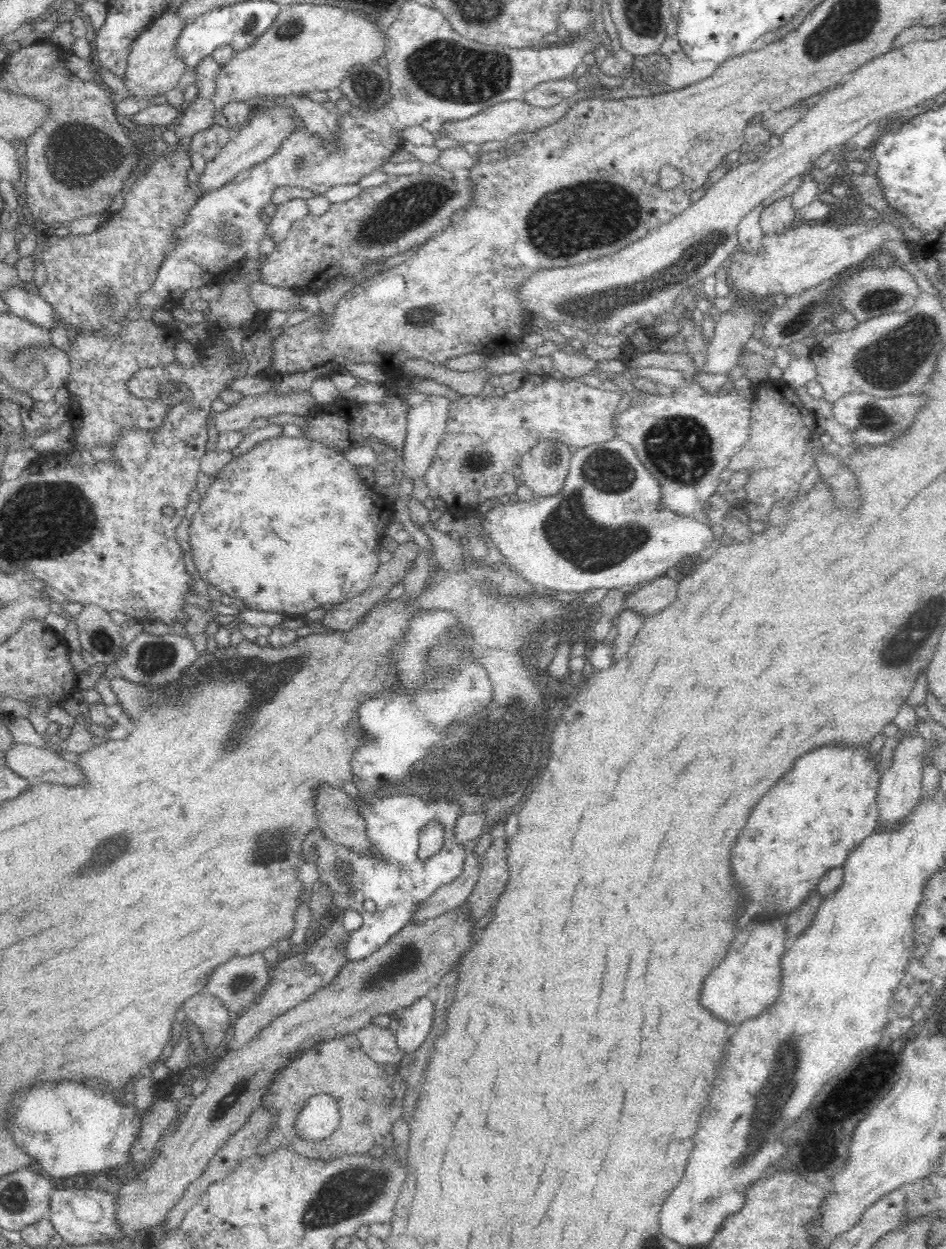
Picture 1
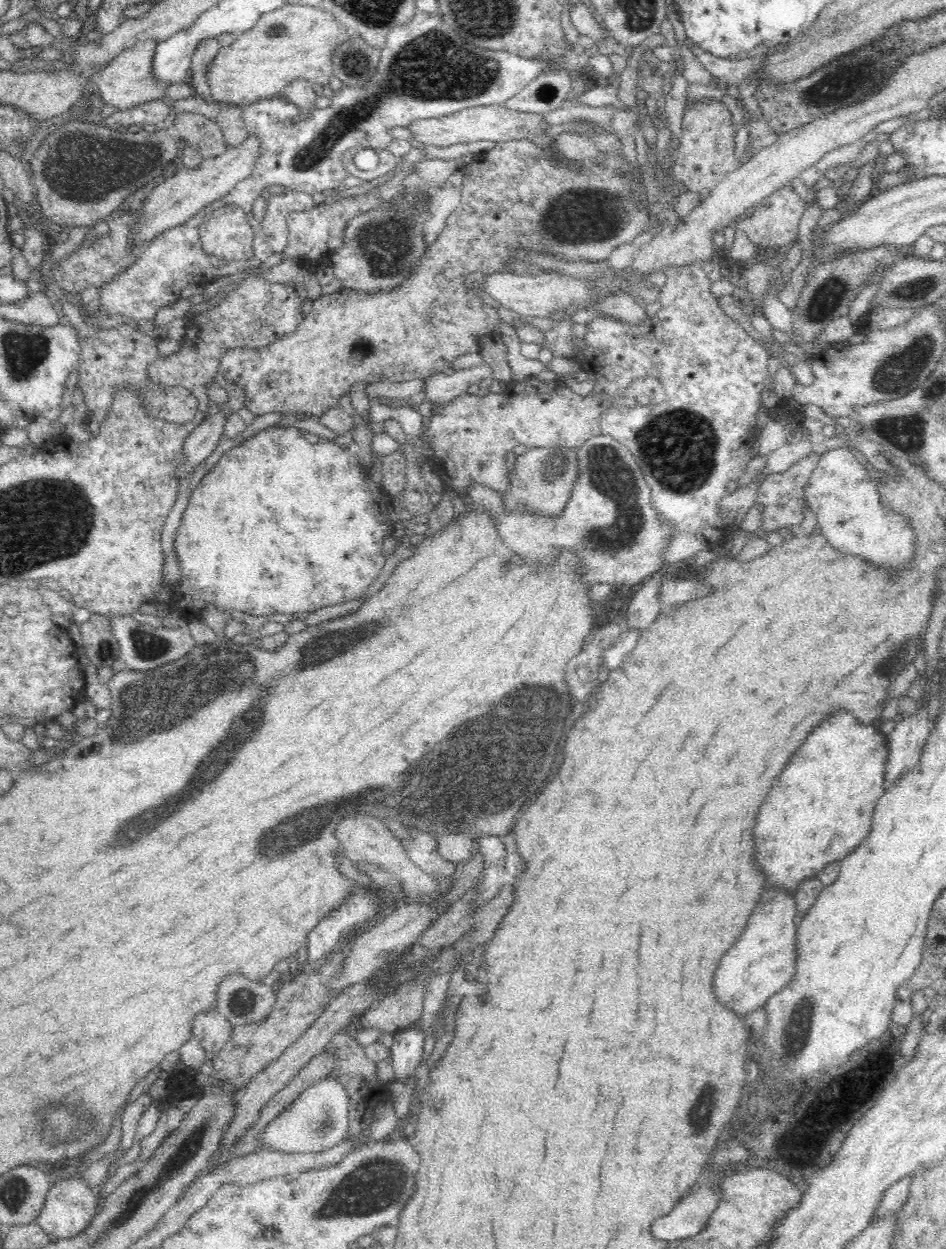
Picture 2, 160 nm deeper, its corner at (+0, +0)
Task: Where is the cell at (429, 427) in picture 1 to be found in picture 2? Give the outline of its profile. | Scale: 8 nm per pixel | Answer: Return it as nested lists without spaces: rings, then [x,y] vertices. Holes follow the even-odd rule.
[[[486,363],[461,371],[452,375],[434,371],[425,379],[426,398],[432,403],[432,411],[450,404],[454,398],[469,392],[472,386],[478,386],[482,380],[491,381],[493,369]]]

